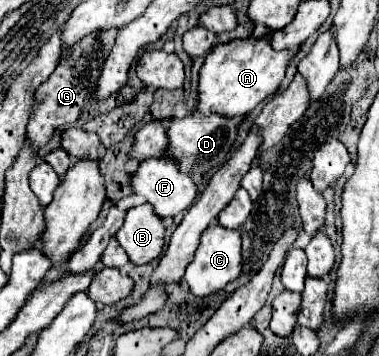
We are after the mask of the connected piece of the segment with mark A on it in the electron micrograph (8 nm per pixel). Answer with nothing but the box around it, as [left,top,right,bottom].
[195,34,293,118]

